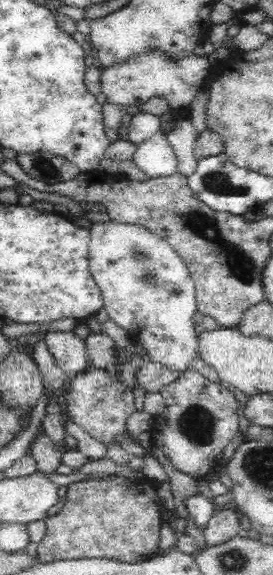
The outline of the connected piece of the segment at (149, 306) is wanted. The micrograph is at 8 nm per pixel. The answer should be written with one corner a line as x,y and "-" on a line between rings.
123,225
117,232
90,232
89,270
102,292
110,320
128,330
131,339
144,345
145,361
162,364
172,372
185,373
193,368
198,354
198,336
193,316
196,312
195,283
183,259
159,236
141,225

